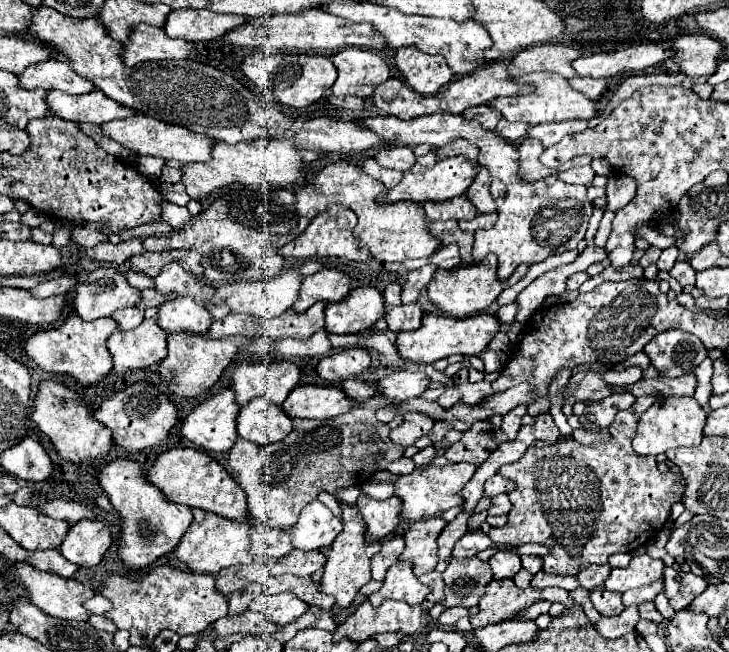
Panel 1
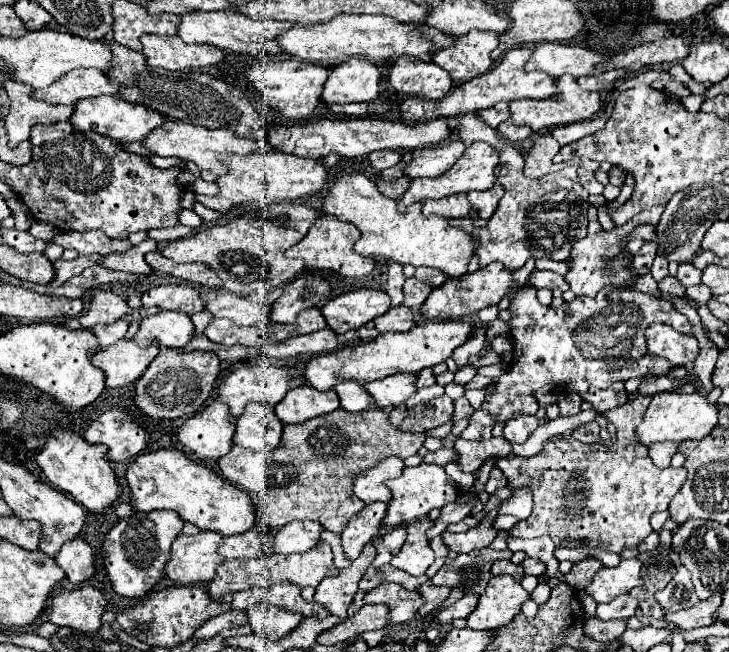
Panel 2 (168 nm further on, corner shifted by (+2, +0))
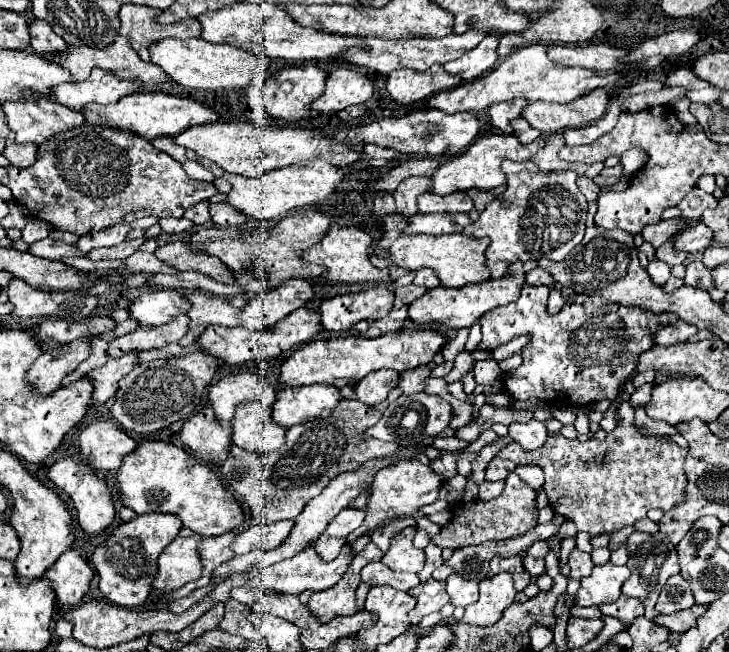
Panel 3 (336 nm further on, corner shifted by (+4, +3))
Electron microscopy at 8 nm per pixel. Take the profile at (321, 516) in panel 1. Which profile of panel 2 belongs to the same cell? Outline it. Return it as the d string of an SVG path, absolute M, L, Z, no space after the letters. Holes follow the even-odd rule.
M291 521L273 533L261 533L271 543L275 553L305 553L313 549L323 533L323 527L315 521Z

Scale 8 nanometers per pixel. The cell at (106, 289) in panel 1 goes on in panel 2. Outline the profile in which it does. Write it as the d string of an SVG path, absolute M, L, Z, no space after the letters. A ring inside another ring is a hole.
M99 289L87 303L87 311L75 319L67 319L63 325L67 329L91 329L97 323L115 323L129 313L131 309L123 297L109 289Z

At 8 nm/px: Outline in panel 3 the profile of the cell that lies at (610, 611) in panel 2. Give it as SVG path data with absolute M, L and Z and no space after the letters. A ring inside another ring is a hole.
M621 594L617 602L613 602L613 604L601 604L599 610L601 610L601 614L615 616L615 618L619 618L621 622L631 624L637 616L643 614L643 604L641 604L637 598L629 598L629 596L625 596L625 594Z

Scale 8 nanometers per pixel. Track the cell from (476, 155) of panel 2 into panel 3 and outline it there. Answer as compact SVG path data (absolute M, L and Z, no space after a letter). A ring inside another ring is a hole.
M493 134L493 136L481 136L477 138L473 144L469 144L469 148L465 148L461 154L447 158L429 178L433 188L433 194L453 194L453 192L467 192L471 188L479 188L479 190L493 190L501 184L505 184L505 176L501 172L501 160L509 158L513 162L525 162L529 160L539 148L545 146L545 138L539 138L531 144L521 144L517 136L513 134Z

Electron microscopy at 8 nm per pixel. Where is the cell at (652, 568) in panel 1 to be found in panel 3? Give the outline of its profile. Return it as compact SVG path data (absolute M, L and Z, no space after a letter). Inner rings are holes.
M611 562L595 566L593 574L581 580L581 588L575 596L577 606L599 606L615 602L621 596L621 586L629 578L627 566L615 566Z

